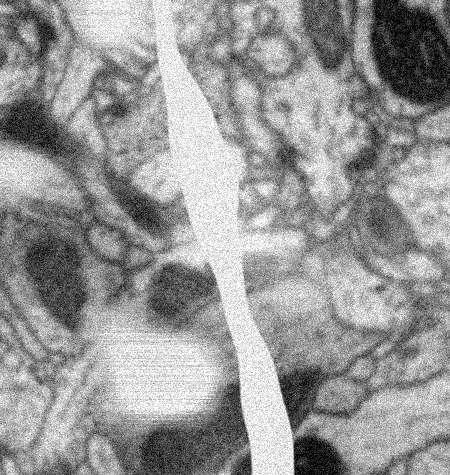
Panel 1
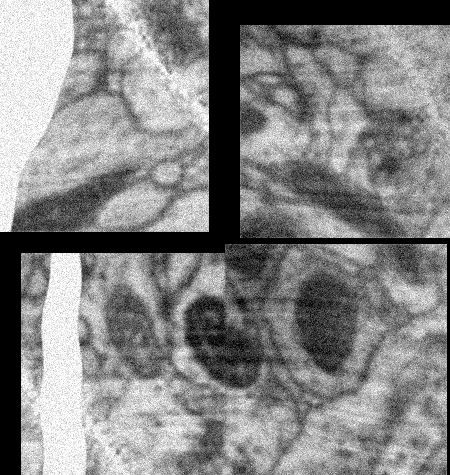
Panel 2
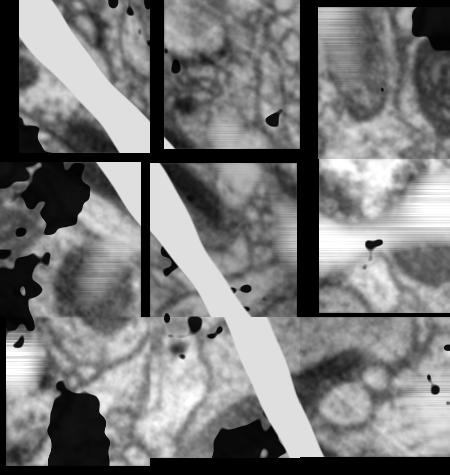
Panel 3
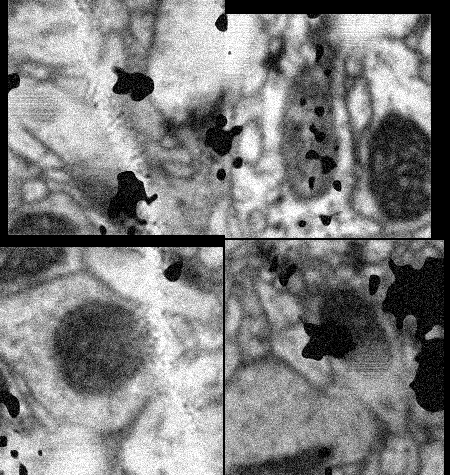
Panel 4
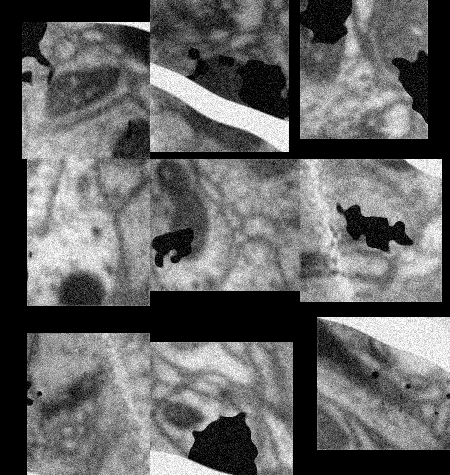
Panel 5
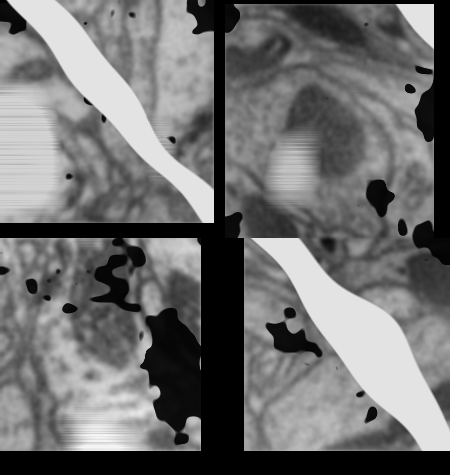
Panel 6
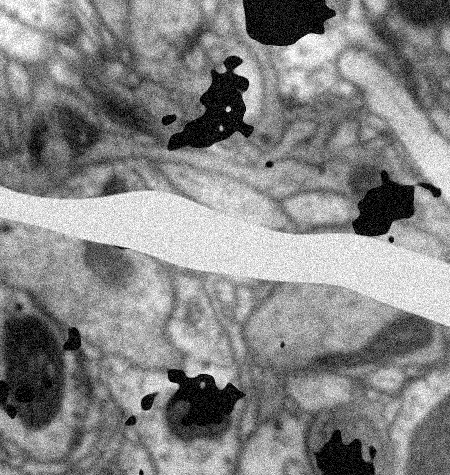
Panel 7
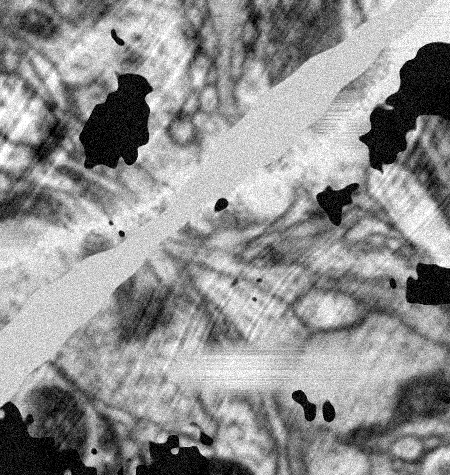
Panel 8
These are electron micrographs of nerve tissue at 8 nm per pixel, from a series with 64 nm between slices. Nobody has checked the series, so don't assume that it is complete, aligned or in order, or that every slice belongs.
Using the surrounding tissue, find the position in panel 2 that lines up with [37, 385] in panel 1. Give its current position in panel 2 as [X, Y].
[284, 418]

